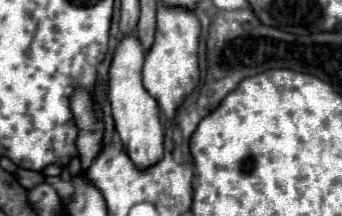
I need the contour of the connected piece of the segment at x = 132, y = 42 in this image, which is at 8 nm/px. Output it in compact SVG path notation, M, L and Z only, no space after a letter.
M136 35L122 37L110 65L108 99L112 103L112 117L114 117L116 133L122 141L124 153L132 159L132 163L138 169L148 169L156 165L164 155L164 131L162 131L162 123L158 115L158 103L146 93L142 85L142 65L144 65L144 51Z

